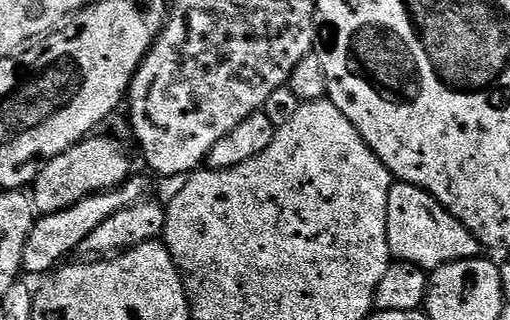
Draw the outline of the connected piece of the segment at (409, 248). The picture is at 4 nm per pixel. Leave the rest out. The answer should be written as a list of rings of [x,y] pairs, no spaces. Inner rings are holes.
[[[392,182],[387,198],[387,244],[400,263],[412,263],[430,273],[458,259],[474,259],[481,244],[471,230],[442,207],[428,191],[414,183]]]

